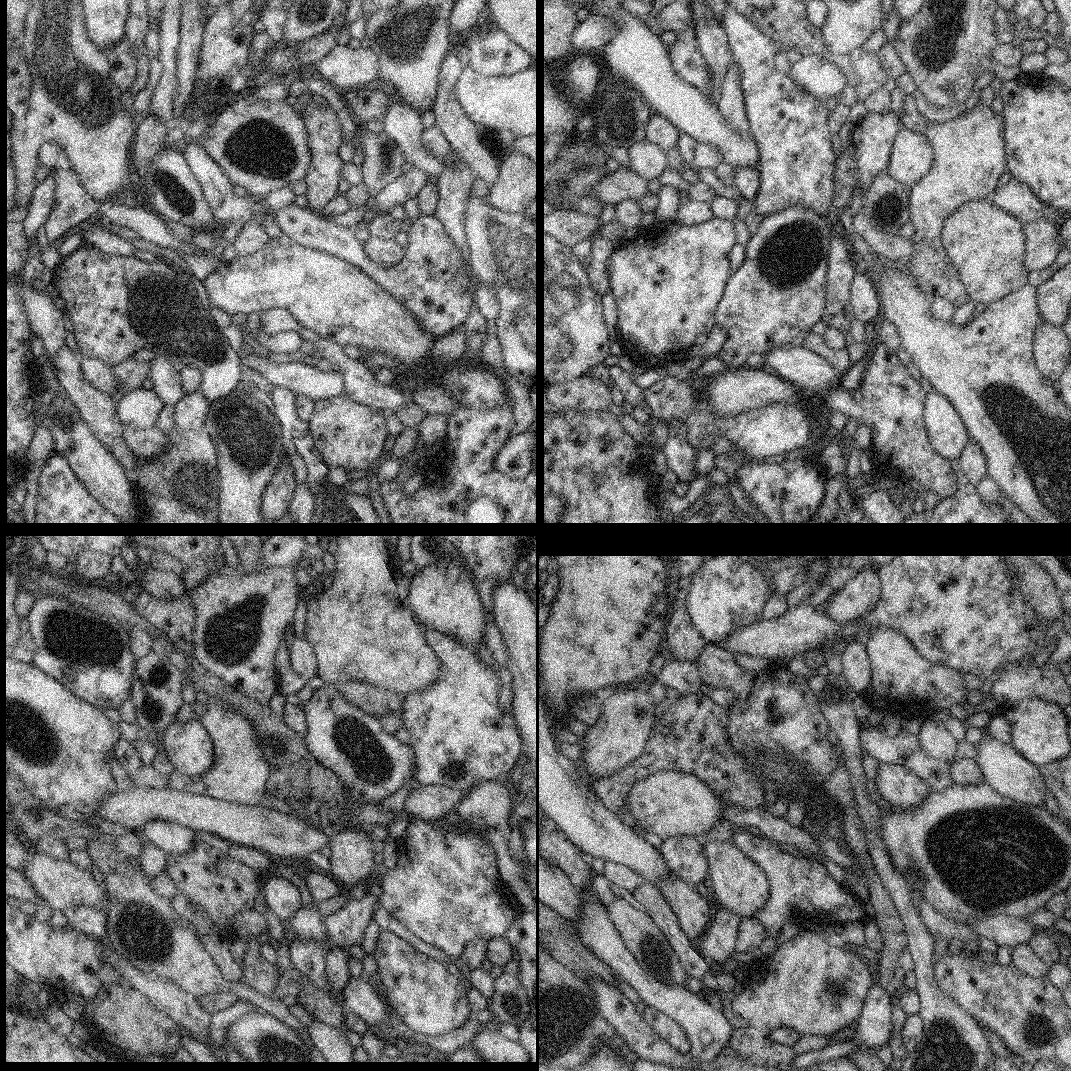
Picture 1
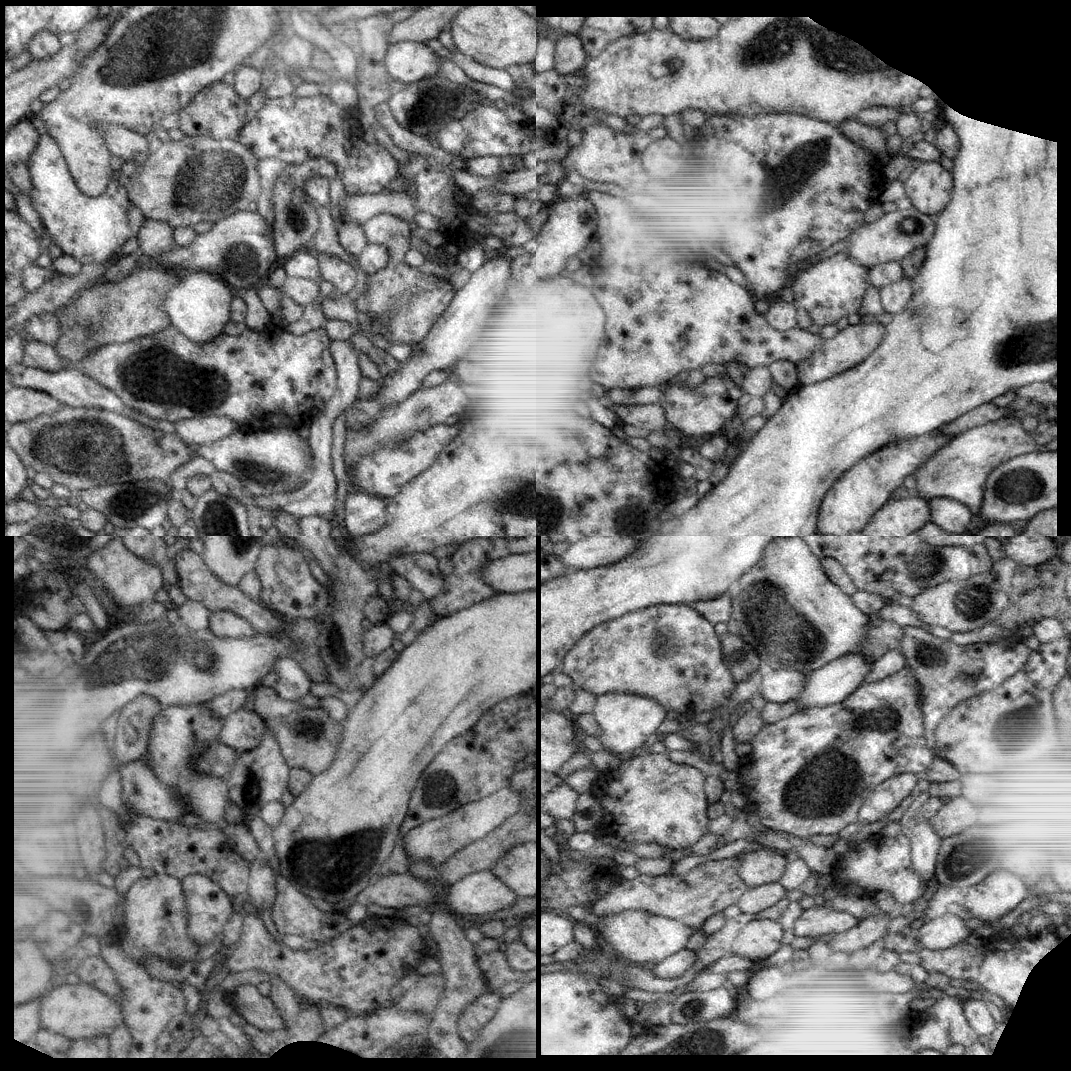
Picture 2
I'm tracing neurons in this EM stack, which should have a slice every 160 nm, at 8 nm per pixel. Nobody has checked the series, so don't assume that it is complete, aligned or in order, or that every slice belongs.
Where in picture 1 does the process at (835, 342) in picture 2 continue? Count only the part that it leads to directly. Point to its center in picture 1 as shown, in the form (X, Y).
(902, 790)

